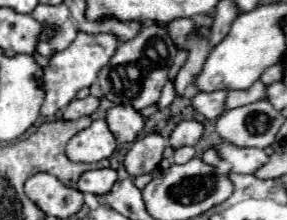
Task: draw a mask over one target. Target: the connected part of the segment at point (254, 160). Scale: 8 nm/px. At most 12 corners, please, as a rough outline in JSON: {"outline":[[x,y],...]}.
{"outline":[[229,141],[215,145],[231,173],[255,173],[267,163],[257,147],[237,147]]}

